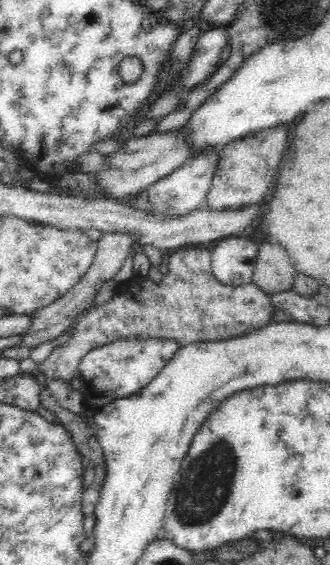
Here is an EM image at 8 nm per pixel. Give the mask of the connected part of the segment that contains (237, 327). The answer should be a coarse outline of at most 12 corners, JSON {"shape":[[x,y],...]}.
{"shape":[[169,252],[155,282],[91,305],[36,373],[69,380],[117,340],[177,348],[274,323],[257,284],[223,285],[211,252]]}

